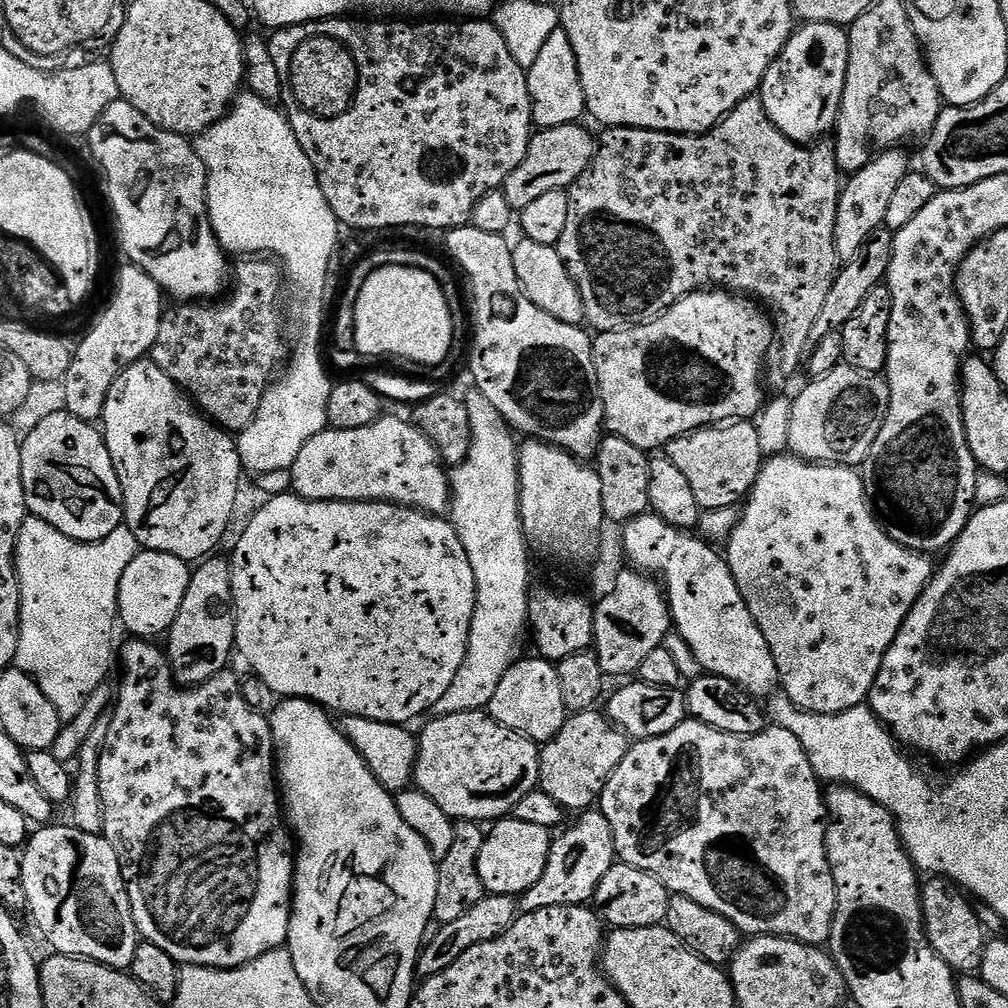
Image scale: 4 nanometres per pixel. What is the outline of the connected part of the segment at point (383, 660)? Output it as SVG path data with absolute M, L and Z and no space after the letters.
M287 494L287 495L282 495L282 496L273 496L273 497L271 497L271 498L268 498L268 499L265 499L265 500L264 500L264 502L265 502L265 504L264 504L264 505L262 505L262 506L261 506L261 508L260 508L260 509L258 509L258 510L257 510L257 512L256 512L256 513L254 513L254 514L253 514L253 516L252 516L252 521L250 521L250 522L249 522L249 524L248 524L248 525L246 525L246 526L245 526L245 528L244 528L244 533L242 533L242 534L241 534L241 536L240 536L240 541L238 541L238 542L237 542L237 544L236 544L236 549L234 549L234 550L233 550L233 552L232 552L232 556L231 556L231 555L230 555L230 563L231 563L231 565L232 565L232 601L233 601L233 602L234 602L234 606L235 606L235 607L236 607L236 647L235 647L235 651L236 651L236 652L237 652L237 653L239 653L239 655L240 655L240 652L241 652L241 654L242 654L242 655L244 655L244 660L245 660L245 662L246 662L246 663L248 663L248 664L249 664L249 666L250 666L250 667L252 667L252 668L253 668L253 670L254 670L254 671L256 671L256 676L257 676L257 678L258 678L258 679L260 679L260 680L261 680L261 682L262 682L262 683L264 683L264 684L265 684L265 686L266 686L266 687L268 687L268 688L269 688L269 690L270 690L270 691L272 691L272 692L277 692L277 694L278 694L278 695L277 695L277 697L280 697L280 698L291 698L291 699L293 699L293 700L311 700L311 701L312 701L312 703L314 703L314 704L318 704L318 705L320 705L320 707L321 707L321 708L323 708L323 709L325 709L325 710L327 710L327 711L328 711L328 712L329 712L329 713L332 713L332 714L337 714L337 713L336 713L336 712L340 712L340 713L339 713L339 715L340 715L340 716L341 716L341 717L346 717L346 716L357 716L357 717L358 717L358 718L370 718L370 719L371 719L371 720L373 720L373 721L374 721L374 722L390 722L390 723L391 723L391 724L403 724L403 725L405 725L405 726L408 726L408 725L411 725L411 723L410 723L410 722L411 722L411 720L416 720L416 719L418 719L418 718L419 718L419 716L420 716L420 715L422 715L422 714L423 714L423 712L429 712L429 713L431 713L431 712L432 712L432 711L433 711L433 709L435 709L435 707L436 707L436 703L437 703L437 702L438 702L438 698L442 698L442 694L446 694L446 690L450 690L450 686L451 686L451 685L452 685L452 683L453 683L453 682L454 682L454 678L455 678L455 677L456 677L456 675L458 675L458 670L462 670L462 662L463 662L463 661L464 661L464 659L465 659L465 658L466 658L466 654L467 654L467 653L468 653L468 643L469 643L469 642L470 642L470 622L471 622L471 621L472 621L472 619L473 619L473 618L474 618L474 606L475 606L475 605L476 605L476 583L475 583L475 582L474 582L474 570L470 570L470 558L466 558L466 550L465 550L465 549L464 549L464 547L463 547L463 546L462 546L462 542L461 542L461 541L460 541L460 539L459 539L459 538L458 538L458 534L457 534L457 533L456 533L456 528L455 528L455 527L454 527L454 526L453 526L453 524L452 524L452 522L451 522L451 519L448 519L448 518L445 518L445 517L444 517L444 516L431 516L431 514L430 514L430 513L429 513L429 512L420 512L420 511L419 511L419 510L417 510L417 509L416 509L416 508L410 508L410 507L408 507L408 505L406 505L406 504L385 504L385 503L384 503L384 501L383 501L383 500L304 500L304 499L302 499L302 497L301 497L301 496L298 496L298 495L295 495L295 494Z

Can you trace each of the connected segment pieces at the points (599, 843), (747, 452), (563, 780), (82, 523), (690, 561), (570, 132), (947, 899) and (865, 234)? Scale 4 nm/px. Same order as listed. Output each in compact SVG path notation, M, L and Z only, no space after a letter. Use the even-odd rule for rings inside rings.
M588 810L573 828L565 827L552 842L552 857L542 870L542 878L519 897L521 913L546 910L550 906L587 905L595 897L598 882L606 878L606 870L617 863L616 843L610 830L610 822L598 810ZM568 828L568 829L567 829ZM565 831L565 832L564 832ZM564 832L564 833L563 833Z
M737 420L682 434L667 444L666 455L668 461L686 477L701 509L736 508L752 491L766 459L752 420Z
M589 710L569 715L558 735L549 744L543 745L539 791L550 794L550 798L554 798L554 802L566 810L591 809L599 801L600 791L614 770L618 770L622 758L626 758L629 747L629 737L603 711Z
M66 410L60 412L52 412L49 416L44 416L32 429L29 430L28 436L22 440L22 486L26 490L26 506L29 513L36 516L39 520L44 520L50 526L54 526L54 530L58 530L62 534L66 534L75 540L81 540L84 544L93 544L99 540L104 540L110 534L114 534L116 528L124 524L124 499L122 498L122 486L118 482L118 474L114 470L114 462L110 458L110 450L106 446L101 429L95 423L78 418L74 414L70 414Z
M645 514L629 520L623 525L622 532L624 532L624 552L632 563L629 565L652 578L664 576L662 584L666 589L668 611L672 613L674 630L686 642L686 646L690 646L701 669L705 673L734 682L753 698L771 697L780 684L778 666L774 662L774 654L758 622L754 622L734 582L734 574L730 570L727 559L721 553L719 556L716 553L719 551L713 545L705 543L699 535L683 528L670 526L661 516L655 514Z
M577 122L554 126L533 135L526 150L526 158L522 158L522 166L518 166L518 170L514 170L510 178L506 178L502 189L506 194L506 202L510 202L513 210L530 206L530 202L535 202L541 194L547 194L549 190L567 190L578 178L582 178L582 174L596 157L598 147L597 137L592 137L582 125L583 123Z
M928 878L920 890L920 905L924 911L924 929L930 946L956 974L976 974L982 966L986 947L984 924L972 909L973 901L953 881L947 878Z
M892 148L881 156L876 156L862 170L847 177L846 183L840 189L838 218L834 226L836 253L839 254L841 261L846 262L854 258L854 254L862 250L862 242L866 242L866 238L870 238L874 230L884 227L890 197L894 195L894 190L898 190L898 185L902 183L902 178L906 178L908 171L910 164L907 154L900 148Z

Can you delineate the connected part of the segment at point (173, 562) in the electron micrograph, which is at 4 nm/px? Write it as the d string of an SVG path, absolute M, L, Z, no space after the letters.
M142 550L130 562L122 582L119 583L119 606L117 615L128 634L141 639L158 638L171 628L182 599L186 596L192 570L189 563L172 554Z

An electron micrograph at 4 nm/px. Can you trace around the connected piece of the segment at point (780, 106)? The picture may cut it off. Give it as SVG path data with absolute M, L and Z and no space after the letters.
M809 24L797 27L786 42L782 54L766 70L766 78L760 84L758 98L764 104L766 114L786 138L796 144L811 145L833 131L836 119L840 117L840 103L846 86L848 65L848 34L839 24Z

